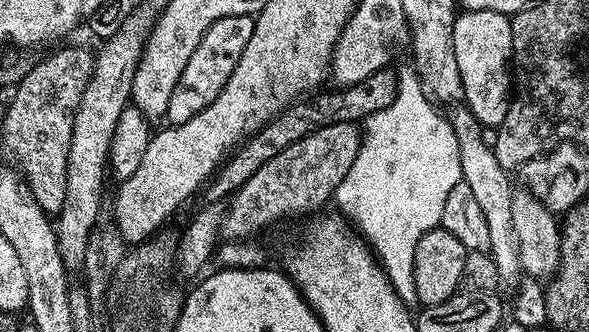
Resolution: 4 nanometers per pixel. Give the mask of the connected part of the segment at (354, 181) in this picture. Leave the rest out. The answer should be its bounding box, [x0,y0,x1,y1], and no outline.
[335,67,462,303]

